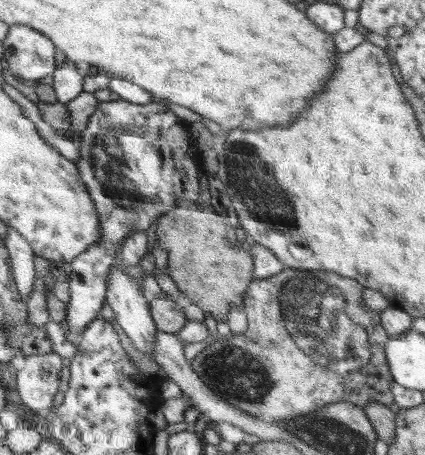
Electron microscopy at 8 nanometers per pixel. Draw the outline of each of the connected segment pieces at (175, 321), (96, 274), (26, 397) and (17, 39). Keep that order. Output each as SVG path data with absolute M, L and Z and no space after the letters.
M167 295L152 300L151 308L160 331L178 334L189 323L183 304Z
M125 98L115 102L104 102L77 143L82 146L79 147L81 158L76 165L80 167L82 177L90 187L90 193L103 218L104 236L100 244L94 244L88 252L84 252L68 267L71 274L69 278L71 299L67 318L70 325L68 340L72 340L76 334L83 335L92 322L101 318L104 304L108 302L108 288L110 288L108 278L114 269L114 262L121 256L128 235L138 229L148 230L154 222L160 222L165 215L177 210L183 200L197 203L202 194L200 174L198 174L198 156L201 157L202 153L196 147L190 127L180 123L176 114L164 104L154 102L140 105Z
M38 354L26 358L26 366L17 373L13 382L23 402L30 409L45 414L56 402L56 394L62 386L62 372L62 354Z
M16 24L11 27L3 46L5 59L21 79L38 81L48 76L55 77L59 47L44 32L26 24Z

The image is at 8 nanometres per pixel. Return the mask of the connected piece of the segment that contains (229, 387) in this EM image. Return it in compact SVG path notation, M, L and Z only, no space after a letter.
M287 267L282 272L258 279L251 282L250 289L244 296L242 308L247 316L248 328L244 334L231 334L224 338L216 339L210 346L206 346L198 356L190 361L194 365L194 370L204 379L204 382L214 390L218 396L222 396L232 403L232 406L240 410L249 412L251 415L266 418L267 420L294 420L306 414L312 414L316 410L322 409L334 402L352 402L358 407L366 406L370 402L390 405L395 402L392 396L392 373L386 356L386 346L390 339L382 322L380 322L380 311L370 309L364 303L364 287L356 282L356 279L340 276L328 269L316 269L308 271L306 269L295 269Z

